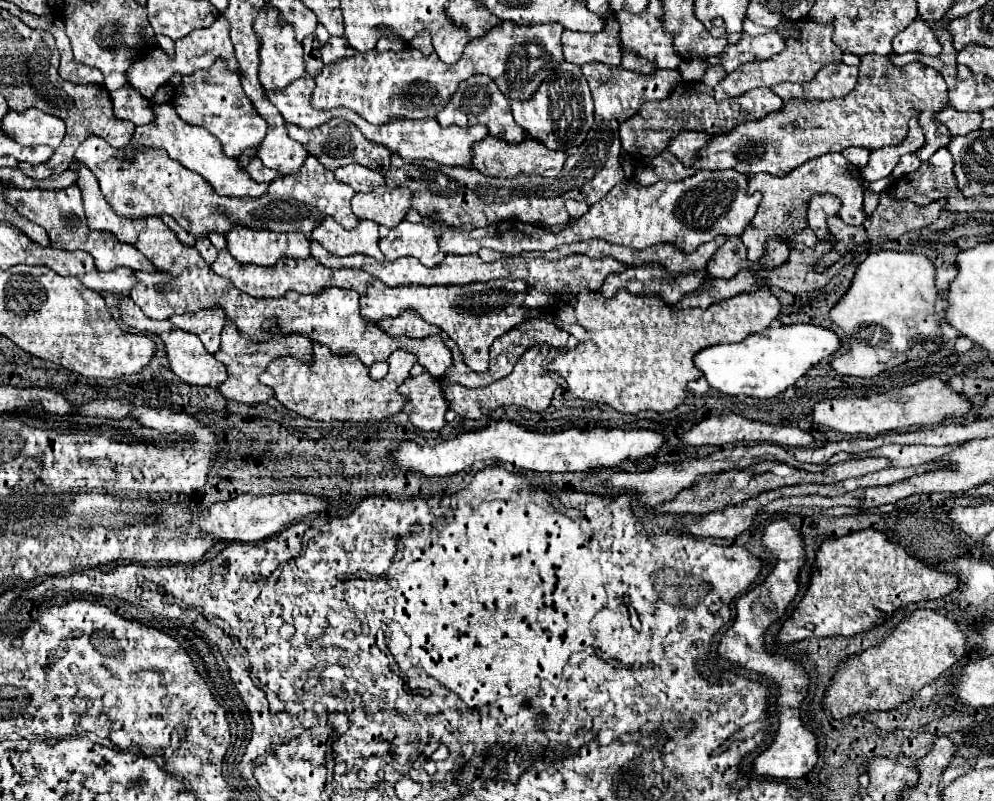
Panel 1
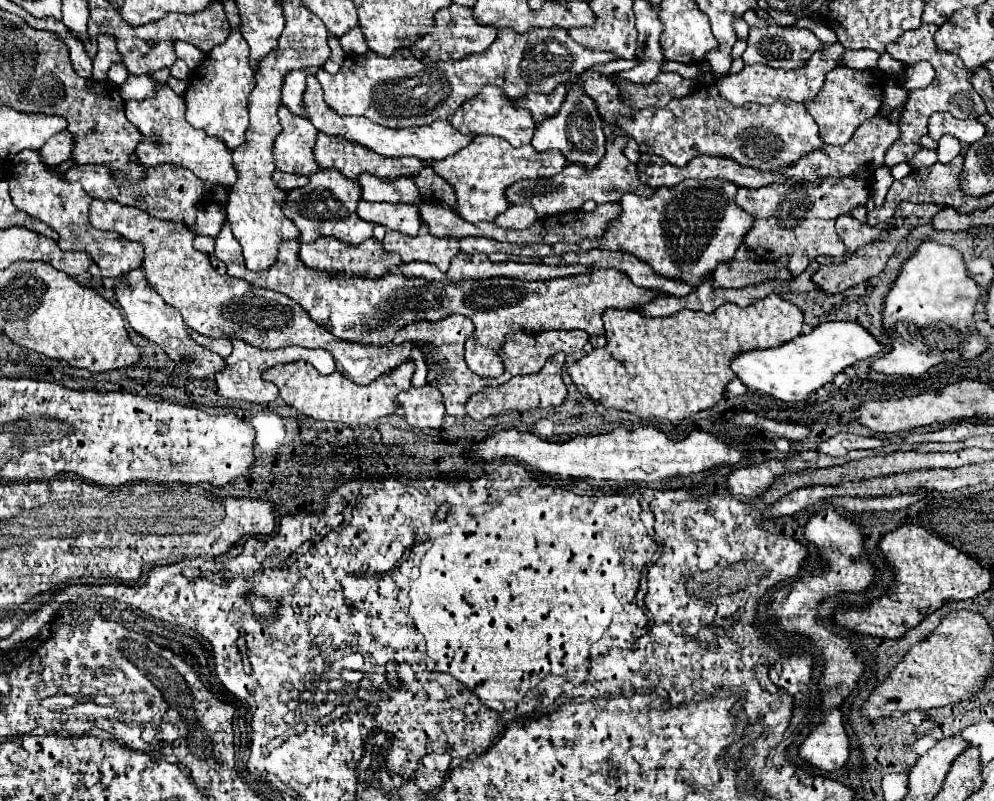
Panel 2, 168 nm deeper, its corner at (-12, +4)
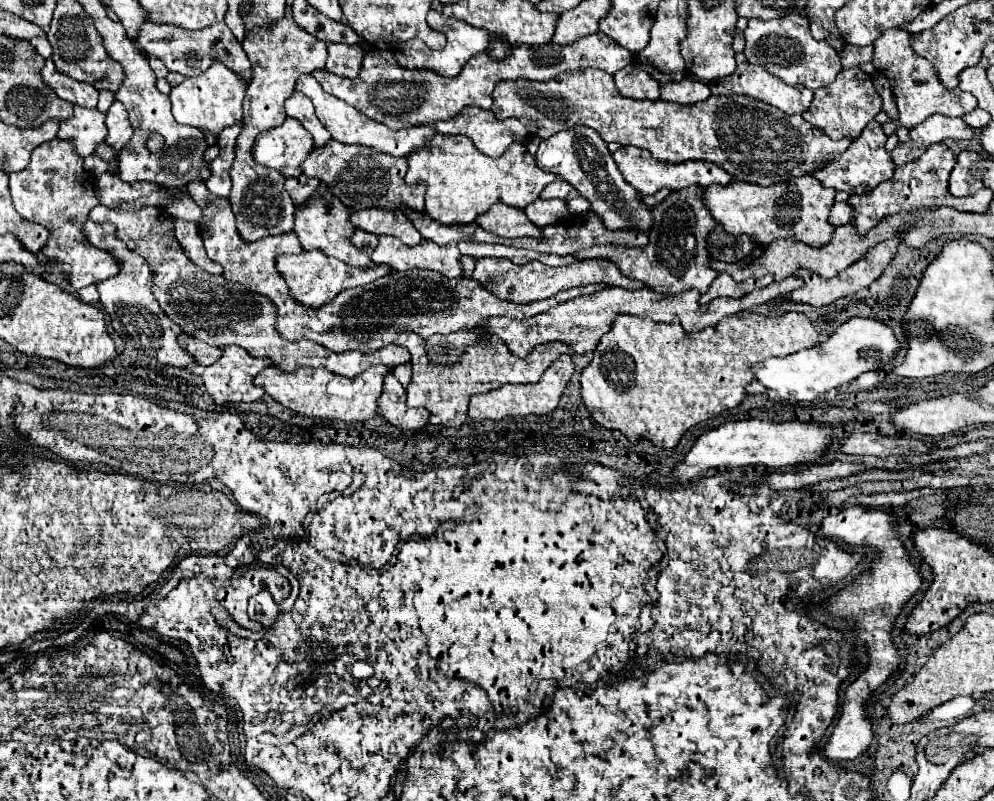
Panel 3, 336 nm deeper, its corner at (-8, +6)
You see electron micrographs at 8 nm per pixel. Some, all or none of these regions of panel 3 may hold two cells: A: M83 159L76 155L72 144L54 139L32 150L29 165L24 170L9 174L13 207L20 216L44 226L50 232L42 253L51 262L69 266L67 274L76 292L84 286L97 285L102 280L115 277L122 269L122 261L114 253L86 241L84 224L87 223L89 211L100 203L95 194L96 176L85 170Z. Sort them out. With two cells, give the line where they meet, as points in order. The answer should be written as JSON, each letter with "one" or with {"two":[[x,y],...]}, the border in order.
{"A":"one"}

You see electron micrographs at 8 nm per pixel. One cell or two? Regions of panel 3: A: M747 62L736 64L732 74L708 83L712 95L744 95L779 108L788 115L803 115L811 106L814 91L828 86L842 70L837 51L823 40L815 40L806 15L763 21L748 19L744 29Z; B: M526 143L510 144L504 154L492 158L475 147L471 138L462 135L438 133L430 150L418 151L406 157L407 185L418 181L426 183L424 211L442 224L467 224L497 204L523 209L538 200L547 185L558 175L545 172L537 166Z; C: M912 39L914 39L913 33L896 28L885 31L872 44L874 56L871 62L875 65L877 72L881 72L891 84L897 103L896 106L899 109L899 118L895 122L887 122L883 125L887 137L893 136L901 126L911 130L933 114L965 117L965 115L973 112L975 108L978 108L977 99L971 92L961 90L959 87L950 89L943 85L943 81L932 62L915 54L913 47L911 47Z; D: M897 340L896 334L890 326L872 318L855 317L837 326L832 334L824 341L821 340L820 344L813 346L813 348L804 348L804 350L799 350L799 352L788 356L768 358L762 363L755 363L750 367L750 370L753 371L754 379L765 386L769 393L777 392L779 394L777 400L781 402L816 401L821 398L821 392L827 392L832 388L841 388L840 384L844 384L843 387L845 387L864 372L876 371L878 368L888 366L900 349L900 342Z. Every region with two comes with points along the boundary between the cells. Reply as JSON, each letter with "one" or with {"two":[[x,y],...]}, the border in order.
{"A":{"two":[[747,61],[764,67],[787,83],[802,83],[814,90]]},"B":"one","C":"one","D":"one"}

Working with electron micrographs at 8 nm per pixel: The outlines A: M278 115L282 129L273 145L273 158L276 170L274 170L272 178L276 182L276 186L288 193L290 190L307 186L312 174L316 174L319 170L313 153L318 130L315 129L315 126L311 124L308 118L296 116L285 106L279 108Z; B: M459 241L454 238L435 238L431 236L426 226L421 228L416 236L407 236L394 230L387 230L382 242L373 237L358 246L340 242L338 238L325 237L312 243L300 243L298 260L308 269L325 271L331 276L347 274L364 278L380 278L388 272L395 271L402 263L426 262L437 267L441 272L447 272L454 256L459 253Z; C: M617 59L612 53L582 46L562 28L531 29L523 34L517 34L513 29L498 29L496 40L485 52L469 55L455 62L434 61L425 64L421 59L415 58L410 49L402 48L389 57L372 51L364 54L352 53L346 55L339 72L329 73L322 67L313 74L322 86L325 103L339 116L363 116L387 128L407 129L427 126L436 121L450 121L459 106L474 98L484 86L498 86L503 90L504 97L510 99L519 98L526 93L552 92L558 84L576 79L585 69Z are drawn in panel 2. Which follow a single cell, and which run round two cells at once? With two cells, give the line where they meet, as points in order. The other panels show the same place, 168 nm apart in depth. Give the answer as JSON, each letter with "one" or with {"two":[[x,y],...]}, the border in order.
{"A":{"two":[[276,169],[289,173],[303,174],[309,177]]},"B":{"two":[[382,242],[381,246],[387,251],[395,252],[402,262]]},"C":"one"}

